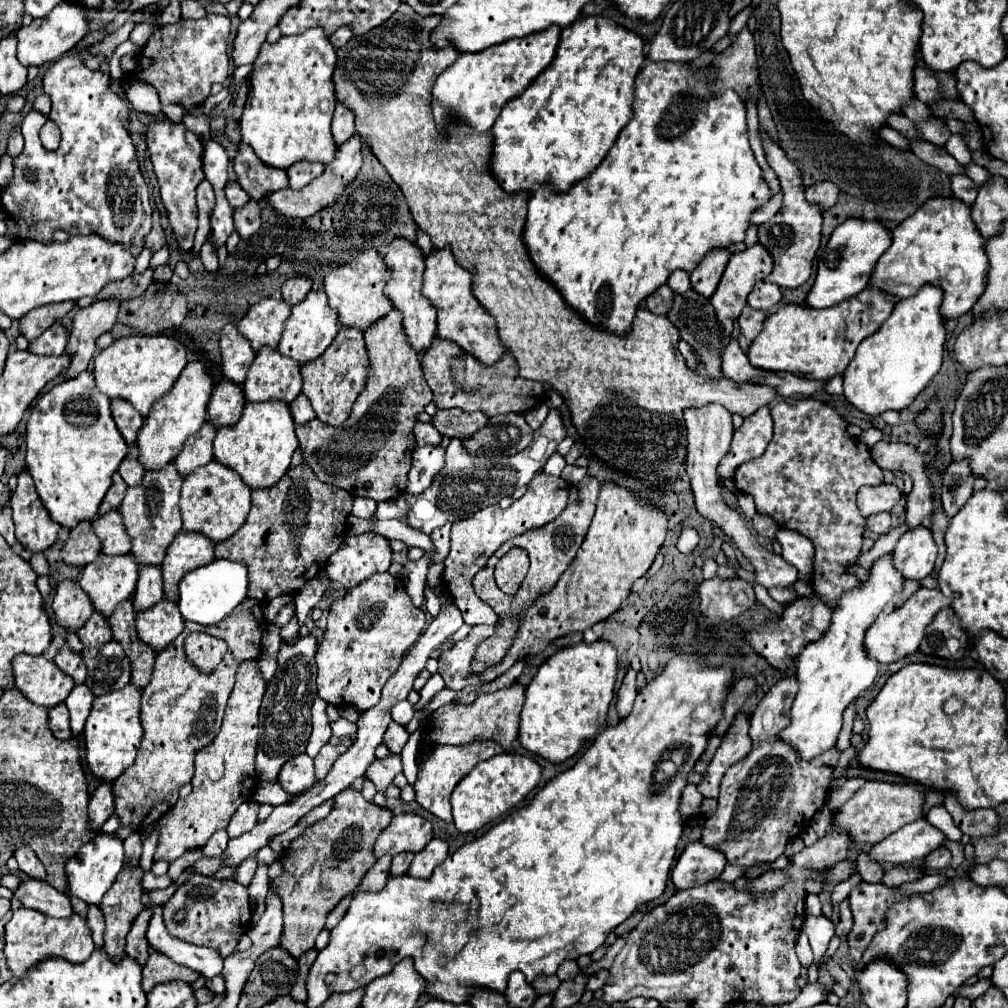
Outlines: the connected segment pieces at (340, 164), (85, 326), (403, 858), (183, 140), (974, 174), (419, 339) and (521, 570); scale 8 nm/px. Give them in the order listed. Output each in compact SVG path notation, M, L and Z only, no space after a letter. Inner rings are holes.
M355 134L351 136L347 142L343 142L339 148L337 148L337 154L333 158L331 164L325 166L325 172L315 178L313 182L309 182L305 188L301 190L293 190L293 188L285 188L285 190L279 190L279 192L269 192L267 194L267 202L271 204L271 208L281 214L281 216L287 216L287 218L309 218L313 216L315 212L319 212L321 208L329 206L335 202L335 198L343 192L343 188L355 180L359 168L361 168L361 158L363 158L363 152L361 152L361 138Z
M107 298L107 300L95 300L91 306L77 310L73 318L69 344L65 348L65 352L73 356L71 366L65 372L67 378L73 378L89 368L89 362L95 354L95 340L111 330L111 326L117 320L119 304L121 302L115 298Z
M401 852L399 856L395 856L393 858L393 862L391 862L391 876L401 876L401 874L405 874L407 870L409 870L409 864L411 864L411 860L413 860L413 852Z
M159 122L159 124L149 126L147 146L149 146L149 152L151 152L153 170L157 174L159 186L161 186L161 200L165 204L165 210L169 212L171 230L179 238L179 248L181 250L191 250L195 230L197 230L195 190L197 190L197 184L203 180L203 170L201 170L203 144L183 124Z
M971 162L971 164L967 164L965 166L965 174L977 184L977 186L981 186L987 178L989 178L989 172L985 170L985 168L981 168L981 166L977 166L975 162Z
M393 238L389 244L389 252L385 254L385 262L391 268L391 278L385 284L385 294L393 302L397 310L403 314L403 328L417 352L423 352L431 346L431 340L435 336L435 308L431 308L431 302L423 296L421 286L423 286L423 268L425 268L425 254L423 250L409 240L403 238Z
M511 548L495 567L495 581L505 594L515 594L519 584L523 582L530 562L523 548Z

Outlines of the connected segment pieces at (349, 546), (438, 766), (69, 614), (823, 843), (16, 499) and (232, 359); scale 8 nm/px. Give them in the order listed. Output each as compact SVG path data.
M367 532L367 534L347 534L339 552L335 552L331 556L331 560L327 560L325 570L329 572L329 578L333 580L333 590L349 590L355 584L359 584L361 580L369 578L375 572L385 572L391 566L391 544L389 538L375 534L375 532Z
M473 740L473 742L461 744L461 746L439 746L439 748L433 748L431 754L429 754L429 758L427 758L427 762L419 770L419 776L417 776L417 782L415 782L415 792L417 792L415 800L425 810L429 810L431 814L435 814L437 818L449 822L451 820L451 802L449 802L449 796L451 796L453 788L479 762L489 760L489 758L493 758L499 752L505 752L505 750L495 740Z
M63 580L59 582L57 592L55 592L53 612L61 626L69 630L79 630L83 622L87 622L89 616L93 614L91 598L83 592L79 582Z
M831 824L825 838L817 840L811 848L803 848L801 852L797 852L791 858L791 862L795 866L809 866L813 870L825 870L831 864L835 864L847 856L849 844L851 844L849 836L843 834L841 830L835 830L835 826Z
M27 470L17 474L17 488L11 496L11 508L17 540L27 550L43 552L57 540L61 526L51 520L47 508L39 500L39 494L35 492L35 484Z
M229 322L221 332L221 364L225 378L243 384L251 362L255 360L255 352L249 340L237 330L235 322Z

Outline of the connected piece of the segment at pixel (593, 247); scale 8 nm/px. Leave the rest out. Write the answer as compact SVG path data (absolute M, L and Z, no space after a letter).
M647 60L647 64L641 68L635 80L635 104L633 104L633 118L631 122L619 132L617 142L605 156L605 160L583 180L573 184L567 192L555 192L551 184L541 184L529 198L529 214L525 224L525 238L527 250L531 254L531 260L543 272L563 294L569 306L573 306L583 318L587 318L591 324L597 324L599 328L609 328L617 334L623 334L629 330L631 320L635 316L635 310L639 302L653 294L661 284L667 282L669 274L677 268L683 268L687 272L693 272L695 266L701 262L701 258L717 246L731 246L733 242L741 242L745 238L745 230L751 224L751 216L771 200L771 188L767 186L763 178L763 170L757 164L753 150L749 146L747 138L747 120L745 120L745 104L739 98L739 94L715 94L711 88L717 82L717 70L713 66L701 66L695 68L691 64L671 64L671 62L653 62Z

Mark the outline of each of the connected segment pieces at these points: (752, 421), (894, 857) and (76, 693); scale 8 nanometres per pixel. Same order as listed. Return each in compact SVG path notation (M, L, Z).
M763 406L755 414L747 416L743 426L735 430L731 450L719 462L719 468L717 468L719 478L729 480L735 474L735 468L739 468L739 464L745 464L747 460L755 460L763 456L771 436L773 436L773 420L771 420L769 408Z
M925 818L905 824L895 834L887 836L879 844L871 846L867 856L873 862L891 862L891 864L911 864L923 860L929 852L945 844L941 830L931 826Z
M77 684L73 688L73 692L67 696L65 704L67 704L69 714L71 714L71 730L73 730L73 736L77 736L83 730L83 724L85 724L89 712L91 712L93 700L95 700L95 696L87 688L87 684Z

